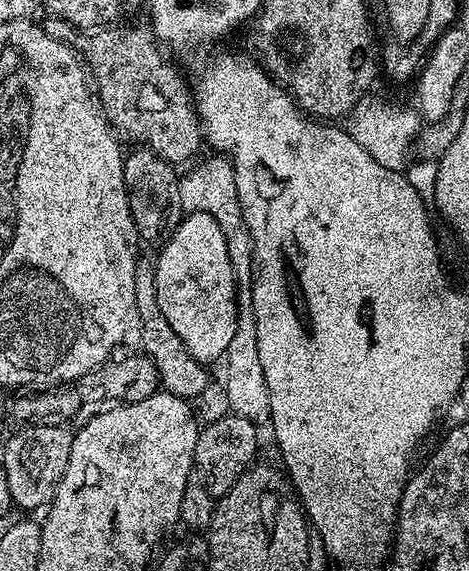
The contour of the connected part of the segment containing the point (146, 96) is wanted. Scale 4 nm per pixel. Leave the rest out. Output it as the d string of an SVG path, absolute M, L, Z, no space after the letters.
M53 17L48 21L49 34L68 43L87 64L95 80L95 91L101 100L105 118L122 140L130 139L133 145L151 150L174 165L187 162L200 149L201 143L203 147L203 127L195 110L190 84L185 84L184 77L171 64L165 63L164 57L161 56L159 40L148 26L133 27L130 31L97 29L86 33L84 30L70 27L63 19Z

